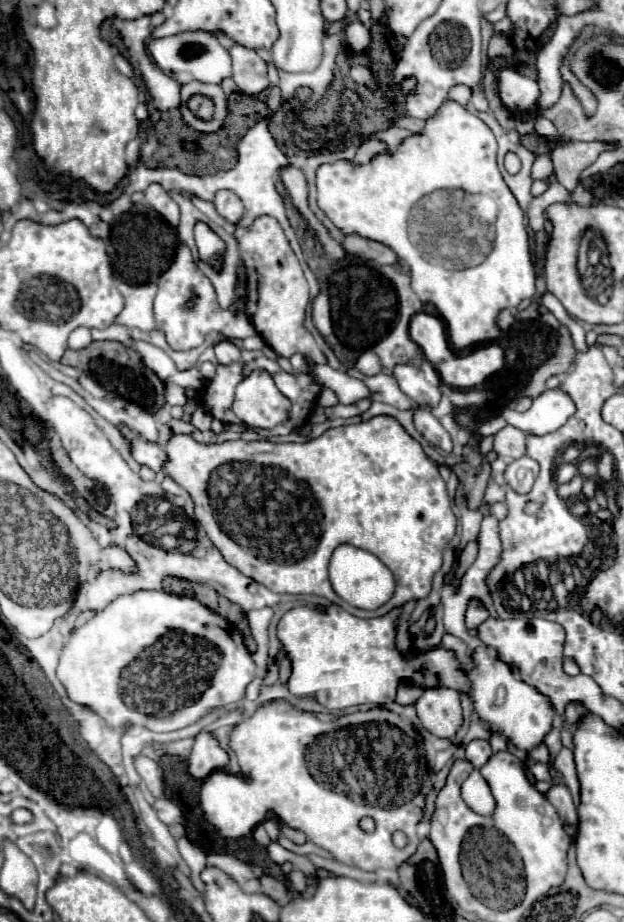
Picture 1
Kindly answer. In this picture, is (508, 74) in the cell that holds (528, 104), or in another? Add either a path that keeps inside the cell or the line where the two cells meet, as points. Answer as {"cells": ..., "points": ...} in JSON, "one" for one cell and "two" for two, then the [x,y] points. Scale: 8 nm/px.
{"cells":"one","points":[[524,89]]}

